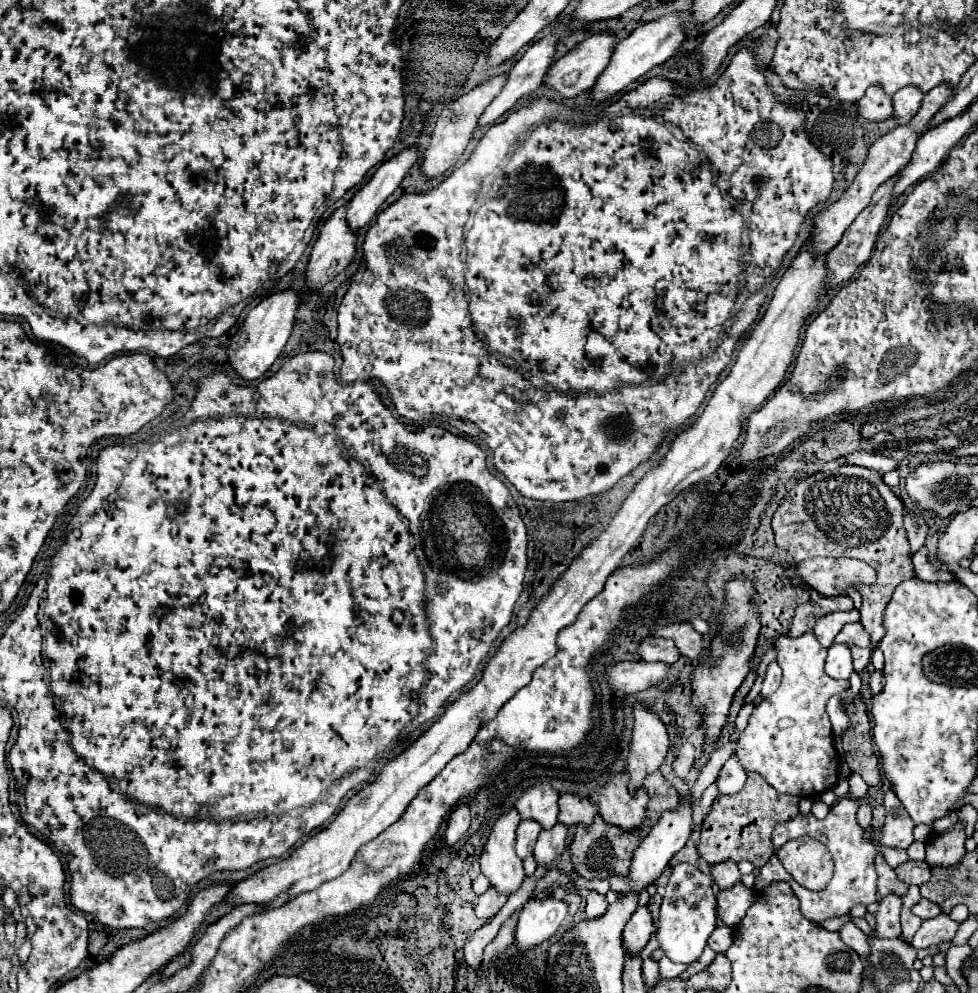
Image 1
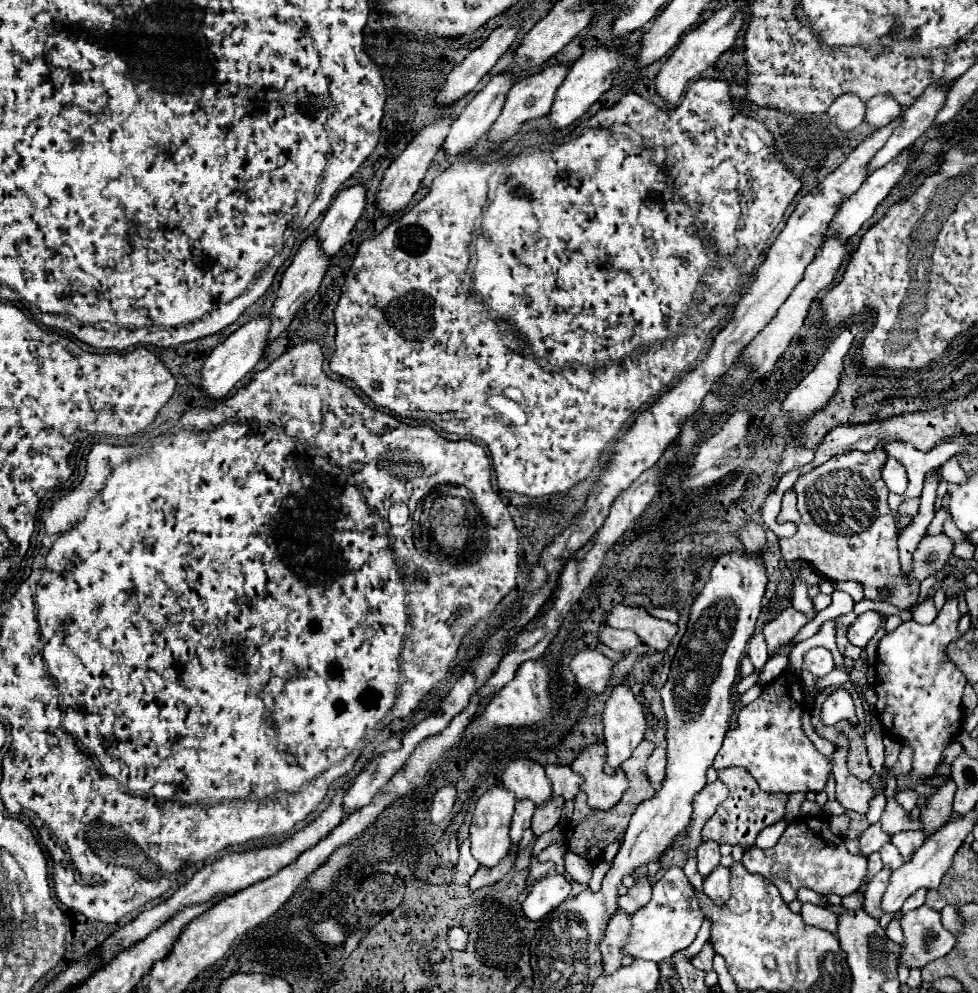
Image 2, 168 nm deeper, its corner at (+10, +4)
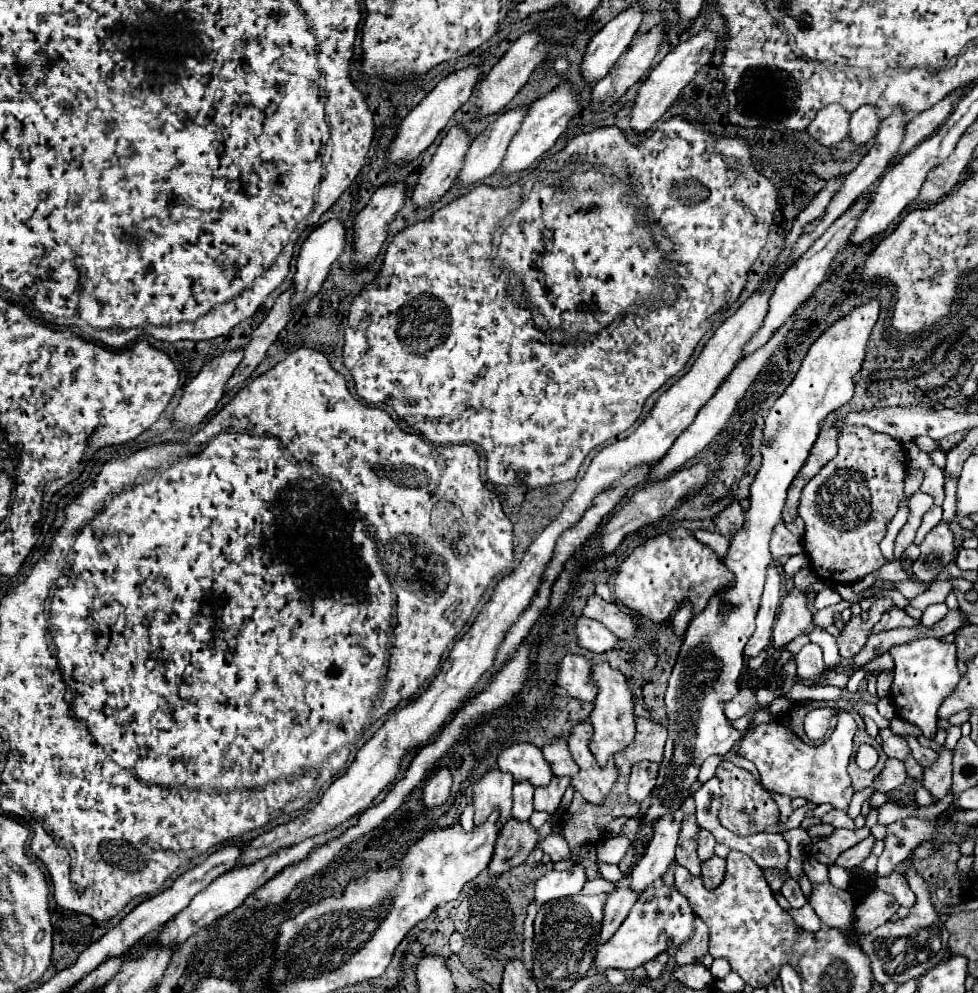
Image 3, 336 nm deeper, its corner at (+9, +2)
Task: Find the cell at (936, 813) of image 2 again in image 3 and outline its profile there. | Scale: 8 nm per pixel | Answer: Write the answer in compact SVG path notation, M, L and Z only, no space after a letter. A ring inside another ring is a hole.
M943 748L939 754L939 760L931 768L925 768L923 786L937 802L943 800L951 790L951 758L953 758L953 752Z

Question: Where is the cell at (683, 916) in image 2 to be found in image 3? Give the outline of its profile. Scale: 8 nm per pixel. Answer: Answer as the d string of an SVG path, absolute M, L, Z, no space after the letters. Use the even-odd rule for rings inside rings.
M655 884L647 888L643 896L635 902L635 906L631 908L629 916L625 918L621 928L615 932L615 936L597 948L595 966L601 970L607 970L607 968L633 970L653 960L661 952L673 954L679 946L691 940L693 920L695 920L695 914L691 906L687 904L687 898L679 894L679 890L675 890L673 886Z

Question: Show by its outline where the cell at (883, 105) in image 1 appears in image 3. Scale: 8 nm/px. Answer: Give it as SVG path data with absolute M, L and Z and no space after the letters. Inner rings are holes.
M829 104L817 112L815 120L809 124L807 130L817 142L825 146L833 146L847 138L849 120L851 120L851 112L843 110L843 106L839 104Z

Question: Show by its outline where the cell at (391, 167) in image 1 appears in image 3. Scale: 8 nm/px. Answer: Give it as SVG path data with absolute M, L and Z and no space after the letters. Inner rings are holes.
M333 218L333 220L327 220L325 224L317 226L311 230L311 234L307 236L307 240L303 242L301 246L301 254L297 258L297 272L293 276L293 282L295 282L295 296L293 296L293 302L295 306L303 306L311 296L315 296L323 284L323 280L327 278L329 274L329 268L331 264L339 258L339 254L343 252L345 248L345 226L339 218Z

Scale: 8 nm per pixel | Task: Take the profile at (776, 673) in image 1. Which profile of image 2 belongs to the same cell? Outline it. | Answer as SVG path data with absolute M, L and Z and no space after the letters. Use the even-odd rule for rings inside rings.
M756 632L750 642L748 642L748 658L756 668L762 668L768 660L768 650L766 650L766 640L762 632Z

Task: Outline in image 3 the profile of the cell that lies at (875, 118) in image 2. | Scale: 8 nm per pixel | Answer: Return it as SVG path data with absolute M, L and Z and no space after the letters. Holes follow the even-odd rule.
M871 104L861 106L859 110L855 110L851 114L851 122L849 122L849 138L855 144L867 144L869 140L875 138L875 132L879 130L879 114L877 108Z

